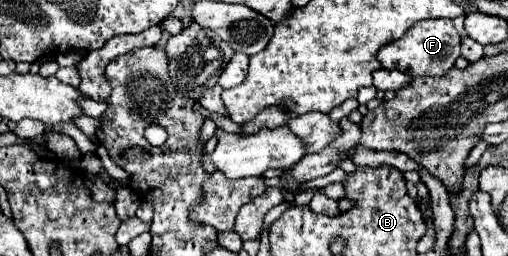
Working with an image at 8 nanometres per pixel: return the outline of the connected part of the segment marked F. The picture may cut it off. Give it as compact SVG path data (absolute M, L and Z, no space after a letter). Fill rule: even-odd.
M424 19L414 23L400 39L384 45L376 59L384 69L398 69L410 77L444 75L460 57L460 35L450 19Z

